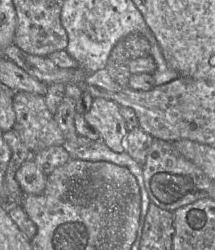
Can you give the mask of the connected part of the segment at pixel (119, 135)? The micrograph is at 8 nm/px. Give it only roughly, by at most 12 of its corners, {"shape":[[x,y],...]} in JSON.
{"shape":[[94,98],[83,115],[100,140],[125,151],[128,133],[114,101]]}

